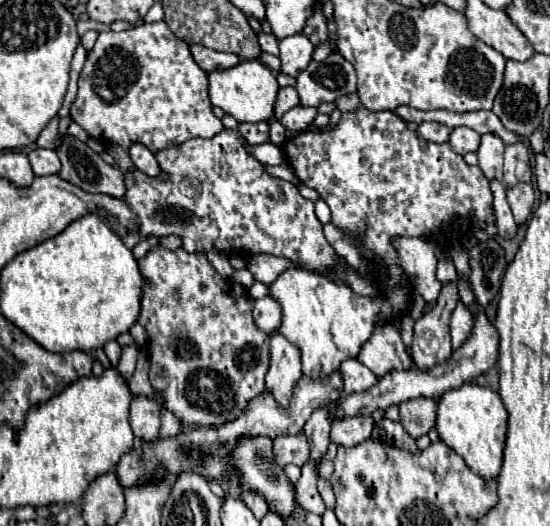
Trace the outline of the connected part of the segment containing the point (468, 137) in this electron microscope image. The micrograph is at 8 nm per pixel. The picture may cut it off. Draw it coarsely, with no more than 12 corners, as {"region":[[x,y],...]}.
{"region":[[455,127],[449,139],[459,155],[475,153],[481,135],[469,127]]}

